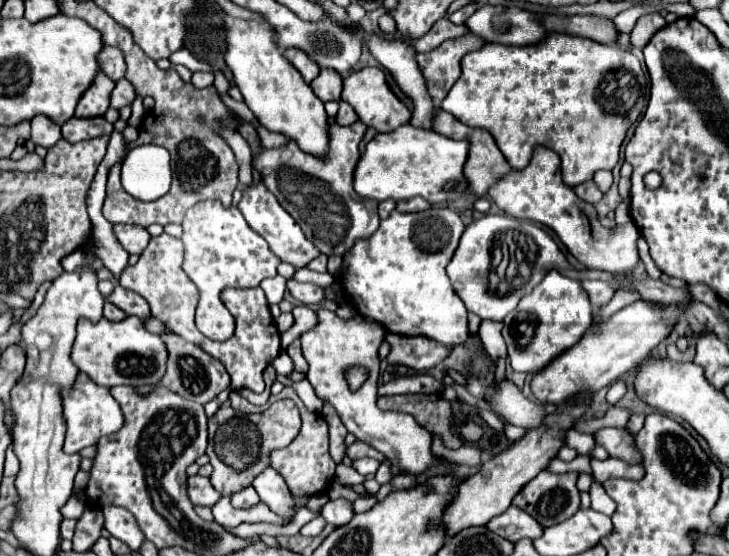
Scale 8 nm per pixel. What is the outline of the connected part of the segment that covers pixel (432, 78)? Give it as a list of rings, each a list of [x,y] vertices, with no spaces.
[[[471,33],[457,39],[449,39],[429,53],[417,53],[419,67],[427,79],[429,93],[435,101],[443,101],[459,79],[461,57],[469,51],[479,49],[483,43],[485,41],[481,37],[475,37],[475,33]]]

